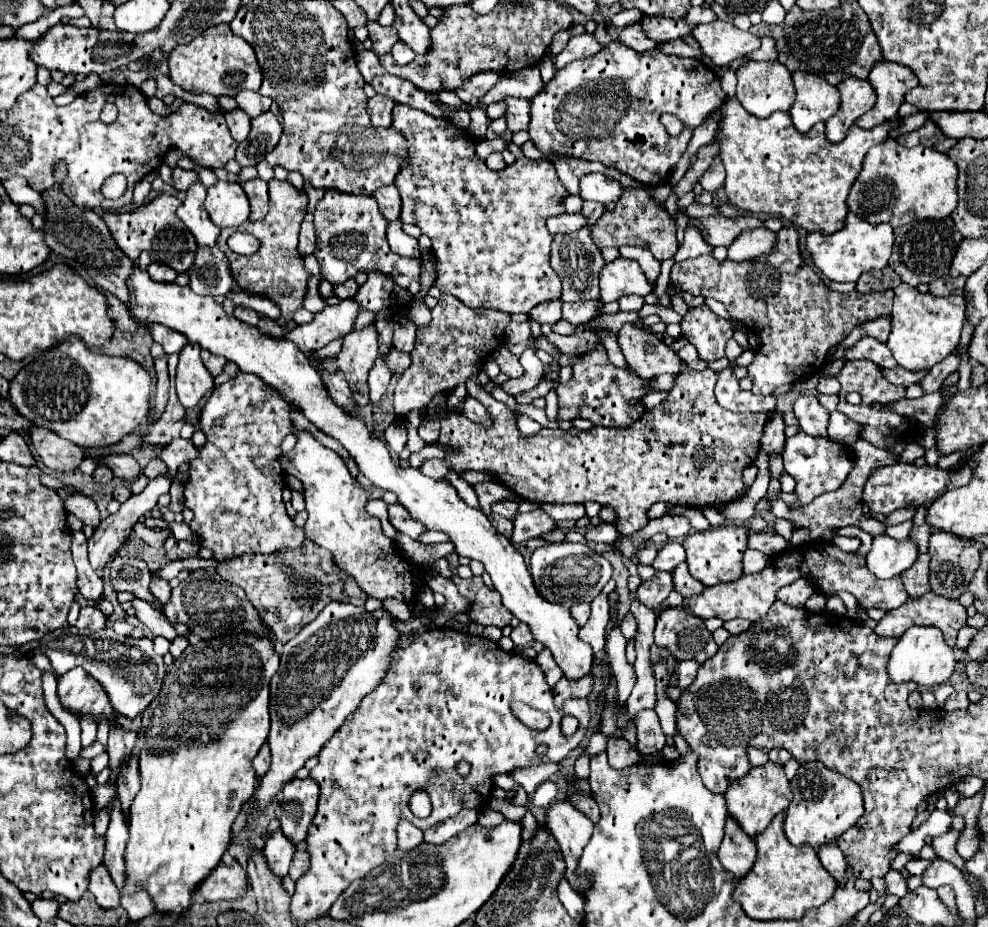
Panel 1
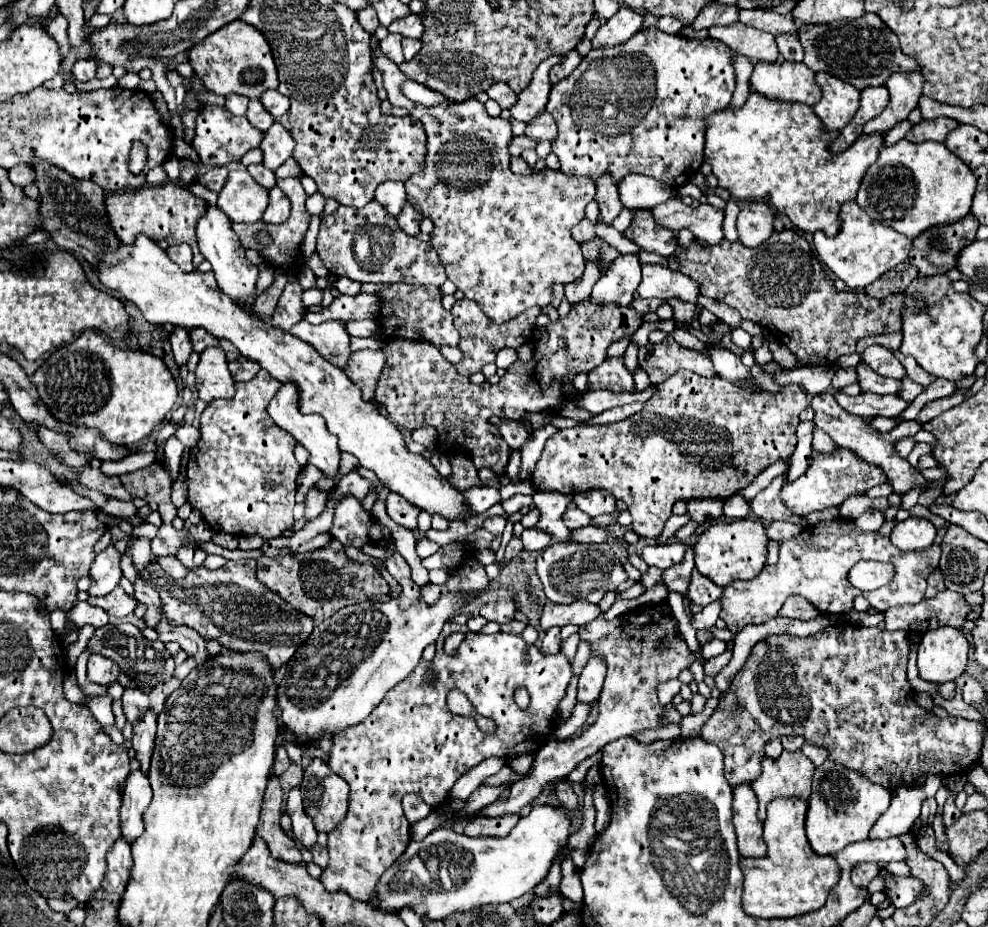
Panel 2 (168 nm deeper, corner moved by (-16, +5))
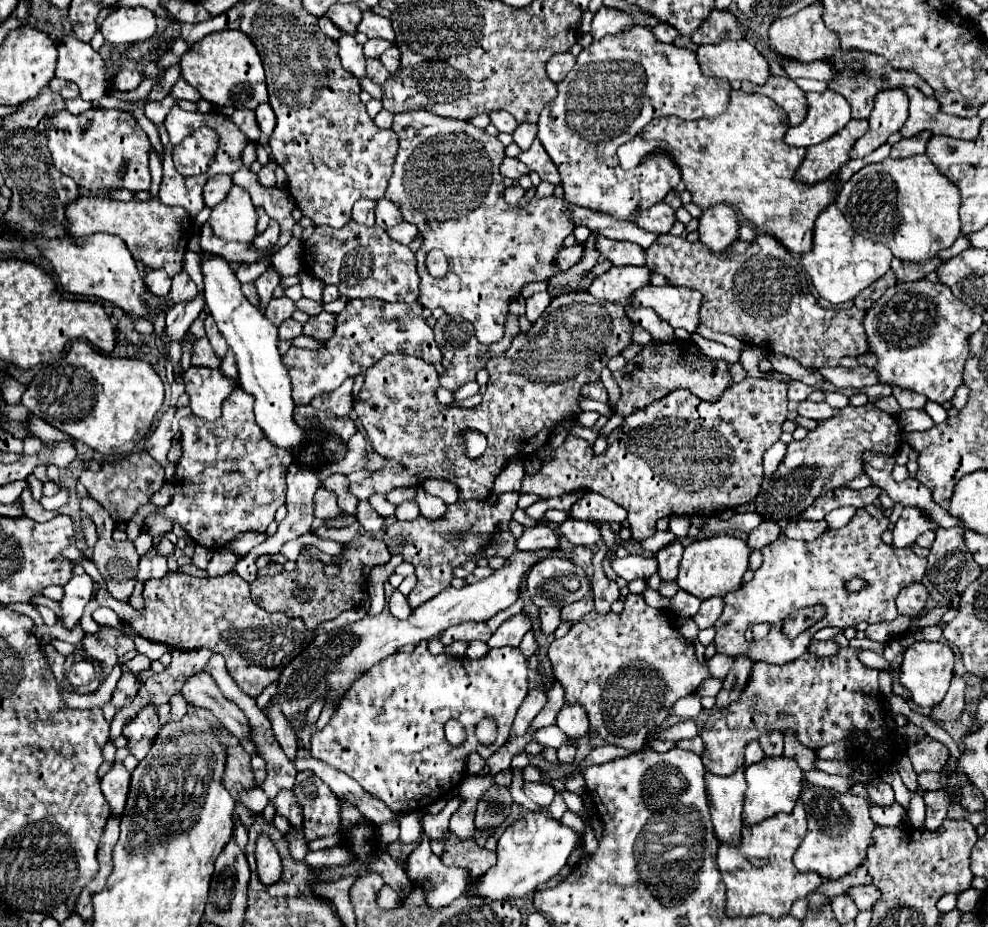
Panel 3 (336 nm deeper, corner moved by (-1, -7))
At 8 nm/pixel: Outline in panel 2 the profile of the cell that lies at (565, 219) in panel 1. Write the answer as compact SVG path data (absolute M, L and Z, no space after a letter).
M586 218L578 224L578 226L574 226L572 228L572 238L576 240L576 242L590 242L592 238L594 238L596 234L594 234L594 224L592 222L588 222Z

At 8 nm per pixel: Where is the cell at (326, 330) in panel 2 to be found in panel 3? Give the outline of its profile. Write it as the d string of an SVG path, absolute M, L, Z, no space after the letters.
M293 318L285 320L281 326L279 326L279 338L285 340L285 342L293 342L293 338L301 336L303 334L303 326L299 322L295 322Z

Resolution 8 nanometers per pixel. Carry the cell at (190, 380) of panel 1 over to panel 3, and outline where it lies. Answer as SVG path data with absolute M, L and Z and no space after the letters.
M191 366L183 374L183 384L191 400L189 408L193 410L195 416L205 420L217 420L221 416L223 400L237 386L233 380L225 378L221 370L205 366Z

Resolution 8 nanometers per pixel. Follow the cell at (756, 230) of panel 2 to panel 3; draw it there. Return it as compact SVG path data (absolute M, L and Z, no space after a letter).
M727 204L707 208L699 218L697 230L705 246L709 246L715 252L727 250L735 240L739 240L737 212Z

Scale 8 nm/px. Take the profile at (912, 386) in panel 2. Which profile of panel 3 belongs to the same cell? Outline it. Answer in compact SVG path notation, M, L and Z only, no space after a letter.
M875 404L865 406L845 406L837 412L837 418L819 422L817 430L811 430L803 440L791 442L787 454L781 460L777 474L771 480L765 480L761 492L755 496L755 510L767 520L775 520L785 526L793 514L801 514L817 494L837 488L861 476L861 452L877 450L883 454L893 454L901 446L897 418L889 412L877 412Z

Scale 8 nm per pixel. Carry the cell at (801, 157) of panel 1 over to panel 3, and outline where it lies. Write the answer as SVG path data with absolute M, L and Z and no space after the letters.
M731 92L727 110L713 118L679 120L655 118L637 138L617 150L619 162L625 170L637 166L639 158L653 150L673 154L681 166L683 182L693 194L693 202L703 210L717 204L729 204L761 232L777 238L787 250L803 254L813 248L815 220L837 198L837 178L805 186L793 178L803 162L805 148L793 148L783 142L789 130L787 114L771 98Z

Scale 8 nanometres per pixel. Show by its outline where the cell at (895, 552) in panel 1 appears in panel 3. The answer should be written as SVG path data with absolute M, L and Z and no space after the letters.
M905 508L901 518L897 520L895 528L893 528L893 548L901 550L901 548L911 548L917 540L919 534L923 534L925 530L935 530L937 526L933 526L933 522L929 522L929 518L925 518L921 514L921 510L915 508Z

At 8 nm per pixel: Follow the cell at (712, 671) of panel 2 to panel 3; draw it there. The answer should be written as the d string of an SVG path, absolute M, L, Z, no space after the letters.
M715 654L711 660L707 660L707 668L709 668L709 674L717 680L723 680L731 668L731 662L733 662L733 656L727 656L727 654Z

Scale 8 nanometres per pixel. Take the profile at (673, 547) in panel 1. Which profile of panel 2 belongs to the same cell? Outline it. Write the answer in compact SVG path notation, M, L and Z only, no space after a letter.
M666 542L666 544L654 544L654 546L646 546L642 550L642 558L648 566L656 566L660 570L666 570L670 566L674 566L676 562L680 562L680 558L684 556L684 550L688 546L680 544L680 542Z

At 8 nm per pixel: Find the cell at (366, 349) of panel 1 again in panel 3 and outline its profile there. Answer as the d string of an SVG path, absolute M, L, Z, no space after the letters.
M347 378L339 388L313 398L311 406L315 410L323 410L333 416L349 416L353 408L353 382L355 378Z

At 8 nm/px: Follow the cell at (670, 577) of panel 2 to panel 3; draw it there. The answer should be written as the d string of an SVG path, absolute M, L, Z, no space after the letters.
M673 542L657 552L659 562L659 576L663 582L675 582L677 580L677 568L683 556L683 546L679 542Z

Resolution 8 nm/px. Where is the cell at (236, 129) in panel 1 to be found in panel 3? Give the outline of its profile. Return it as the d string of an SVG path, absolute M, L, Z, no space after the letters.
M235 110L233 116L231 116L231 122L247 136L247 140L251 140L251 142L259 140L261 130L259 130L259 126L257 126L255 112L253 112L253 110Z

